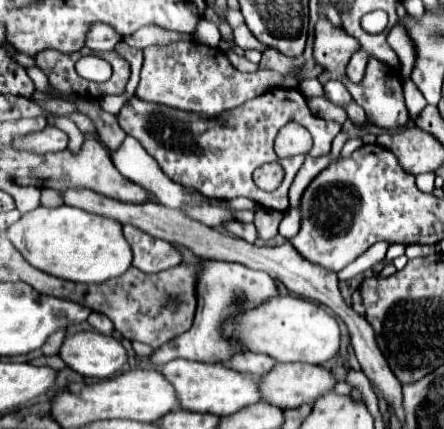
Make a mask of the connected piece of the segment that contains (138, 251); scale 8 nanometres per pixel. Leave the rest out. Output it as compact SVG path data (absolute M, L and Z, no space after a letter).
M124 226L124 238L134 254L132 266L142 272L162 272L180 264L180 252L172 244L152 238L134 226Z

